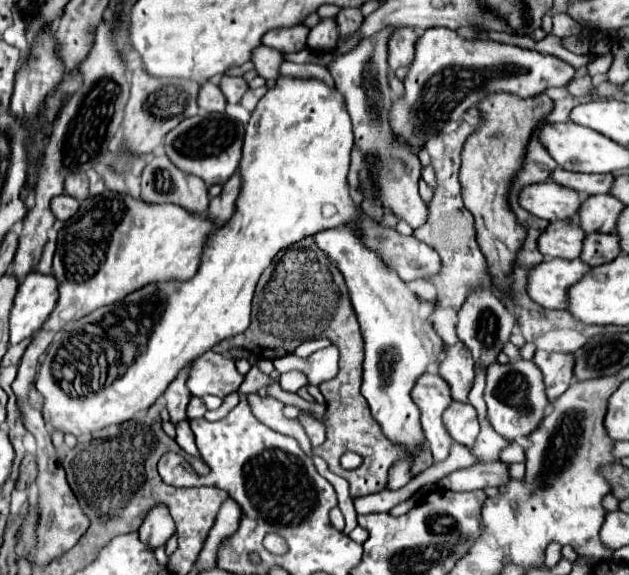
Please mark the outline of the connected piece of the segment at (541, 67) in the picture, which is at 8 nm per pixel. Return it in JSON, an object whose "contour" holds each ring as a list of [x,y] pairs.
{"contour":[[[429,28],[415,46],[415,60],[405,78],[405,96],[393,100],[393,108],[389,112],[393,132],[403,138],[415,152],[427,142],[431,134],[439,134],[447,122],[457,122],[463,118],[469,106],[475,106],[483,94],[489,92],[513,92],[521,98],[529,98],[541,94],[551,86],[567,86],[575,78],[575,68],[563,62],[557,56],[541,54],[537,50],[519,48],[513,44],[501,44],[479,38],[463,38],[455,30],[447,28]]]}

